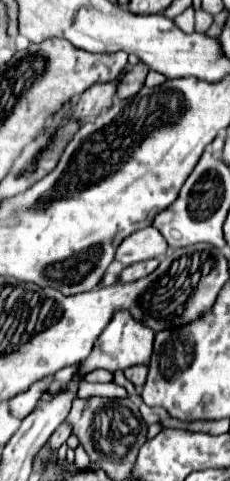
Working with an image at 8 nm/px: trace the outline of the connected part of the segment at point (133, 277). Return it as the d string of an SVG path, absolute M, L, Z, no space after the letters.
M151 259L151 261L145 261L145 263L137 263L137 265L129 265L121 271L119 275L119 283L131 283L131 281L137 281L149 273L153 273L157 269L159 261L157 259Z

